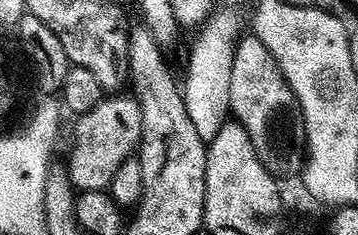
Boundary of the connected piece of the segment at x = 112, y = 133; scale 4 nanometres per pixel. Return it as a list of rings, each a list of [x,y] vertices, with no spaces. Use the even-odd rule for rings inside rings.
[[[113,95],[102,96],[101,102],[91,111],[80,114],[73,125],[73,146],[69,149],[69,166],[67,172],[69,181],[74,190],[84,191],[86,189],[108,190],[113,181],[115,171],[123,167],[125,161],[130,160],[138,152],[141,144],[141,128],[143,127],[143,115],[141,114],[141,102],[136,96],[129,97],[109,97]]]

